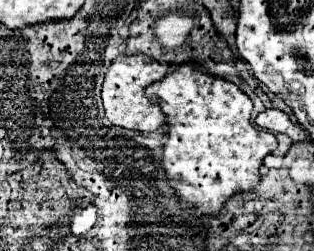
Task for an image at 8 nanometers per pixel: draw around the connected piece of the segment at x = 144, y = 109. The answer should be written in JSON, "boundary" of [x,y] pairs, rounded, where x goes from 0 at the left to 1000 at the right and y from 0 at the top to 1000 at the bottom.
{"boundary":[[[455,215],[366,231],[334,295],[328,359],[322,359],[334,470],[360,502],[385,502],[385,510],[436,518],[436,526],[487,526],[487,518],[513,510],[525,494],[525,454],[513,446],[513,430],[500,414],[475,406],[475,390],[462,382],[462,351],[468,351],[468,335],[506,327],[513,311],[525,311],[532,287],[538,287],[538,255],[513,255]]]}

